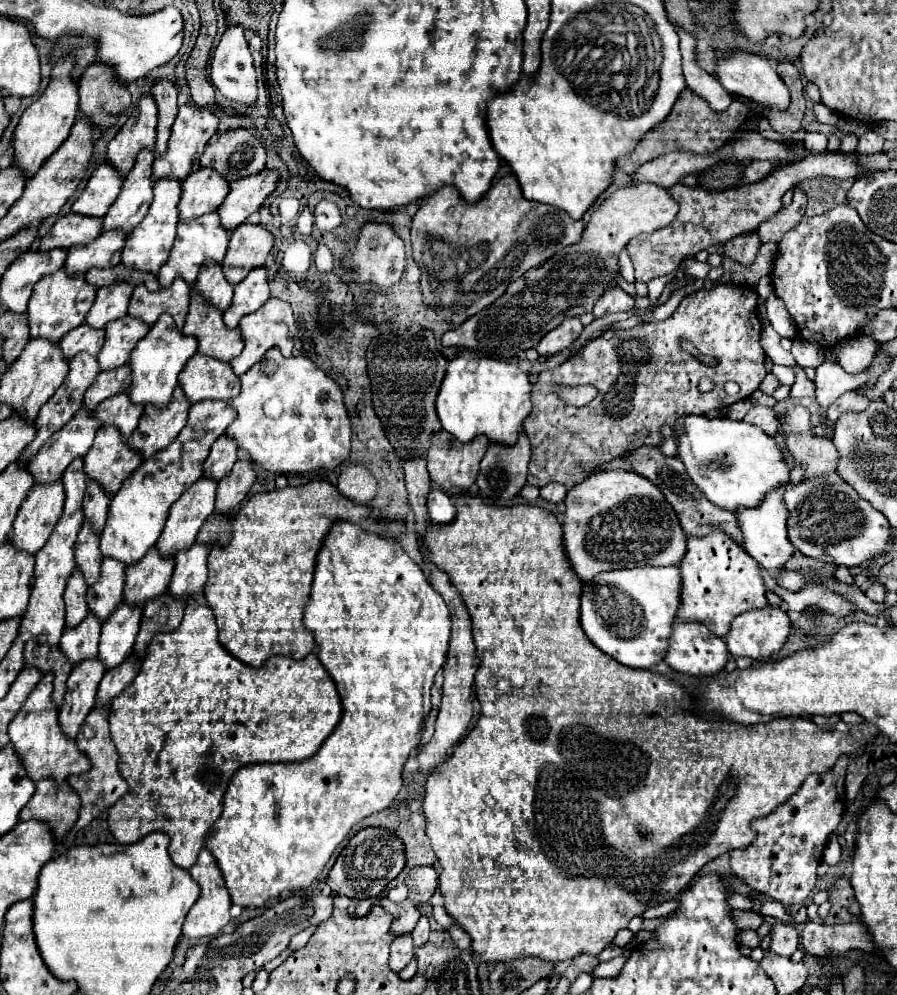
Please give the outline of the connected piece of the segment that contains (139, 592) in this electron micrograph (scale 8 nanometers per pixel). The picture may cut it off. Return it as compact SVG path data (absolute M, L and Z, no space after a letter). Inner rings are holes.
M153 547L145 553L145 559L137 567L127 567L127 581L123 589L125 603L145 605L149 599L159 597L169 587L173 573L173 559L161 559Z

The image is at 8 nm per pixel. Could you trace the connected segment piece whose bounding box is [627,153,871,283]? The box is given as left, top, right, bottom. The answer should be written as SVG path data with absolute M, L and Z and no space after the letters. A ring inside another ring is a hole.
M823 153L823 155L807 155L801 161L783 165L781 169L773 171L769 177L765 177L759 183L741 185L727 191L709 193L705 189L687 187L687 185L671 187L669 191L679 201L679 207L681 207L673 223L655 233L637 235L627 243L627 253L635 267L635 279L649 283L655 277L673 273L679 267L679 263L687 259L687 255L691 257L703 249L709 249L711 245L723 245L739 235L757 231L761 223L765 223L765 219L773 217L781 209L781 197L785 195L785 191L793 189L795 183L817 177L817 175L829 175L837 179L857 179L861 175L871 175L871 171L861 169L857 159L849 155Z

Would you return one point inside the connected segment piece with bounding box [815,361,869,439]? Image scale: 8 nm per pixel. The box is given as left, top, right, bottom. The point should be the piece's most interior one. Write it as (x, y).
(831, 381)

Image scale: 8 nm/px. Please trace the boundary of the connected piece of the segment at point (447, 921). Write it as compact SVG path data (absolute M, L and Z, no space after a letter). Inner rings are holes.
M433 907L433 917L435 917L435 921L441 925L441 927L453 927L455 925L455 921L447 915L447 911L445 911L445 907Z

